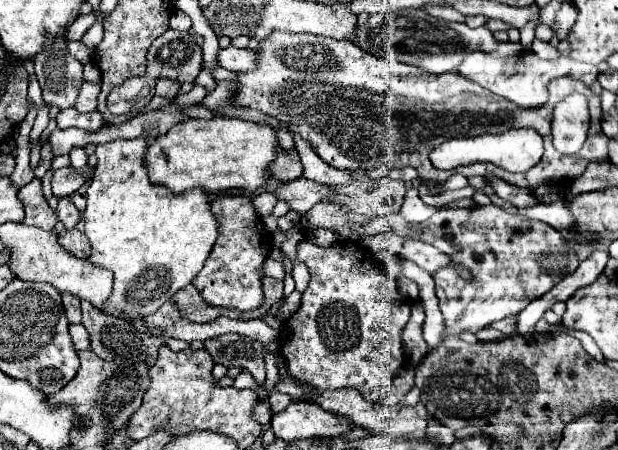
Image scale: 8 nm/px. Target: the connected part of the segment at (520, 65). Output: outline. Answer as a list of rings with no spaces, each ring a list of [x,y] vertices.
[[[472,50],[468,52],[466,60],[458,66],[460,76],[464,76],[466,80],[472,80],[476,84],[480,84],[482,88],[514,102],[518,108],[538,108],[548,101],[548,84],[552,80],[570,76],[574,80],[584,82],[586,86],[590,86],[592,82],[598,80],[598,68],[592,64],[582,64],[570,56],[562,56],[556,62],[546,62],[546,60],[522,60],[522,54],[514,54],[514,56],[496,56],[496,54],[486,54],[482,50]]]

